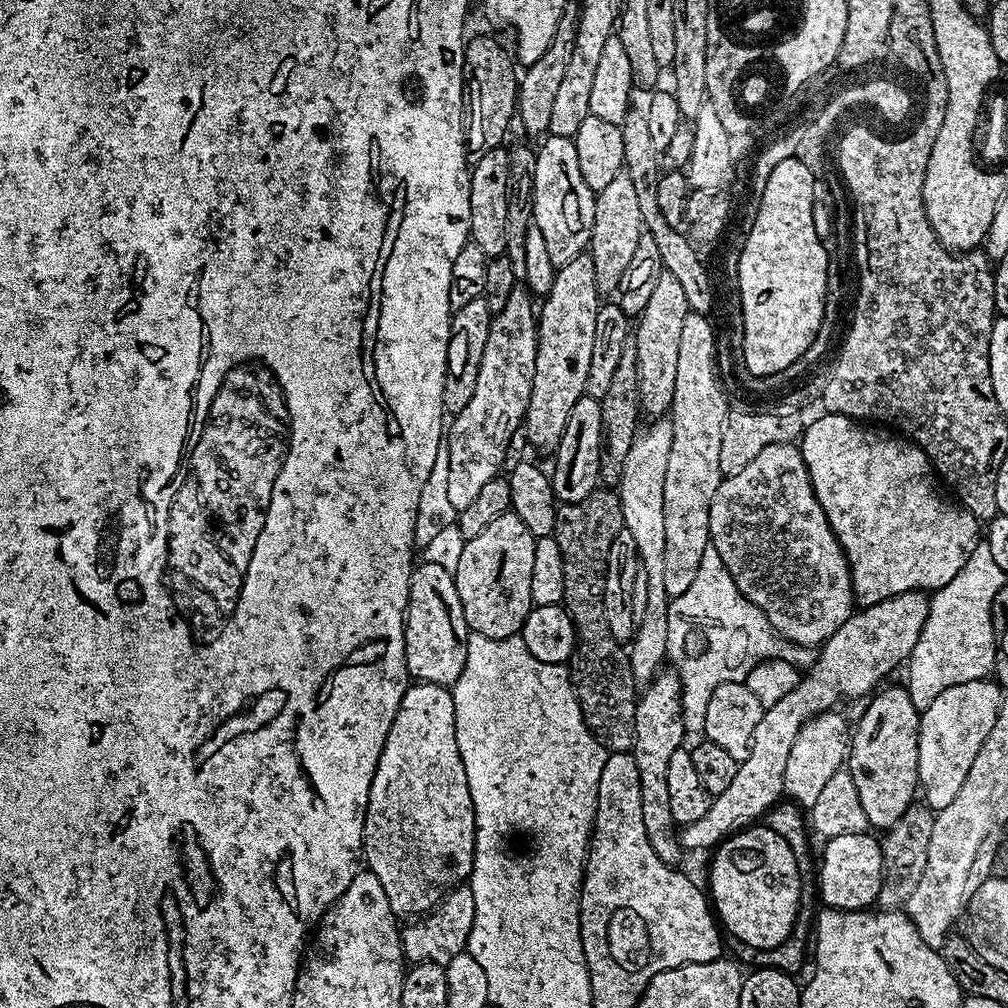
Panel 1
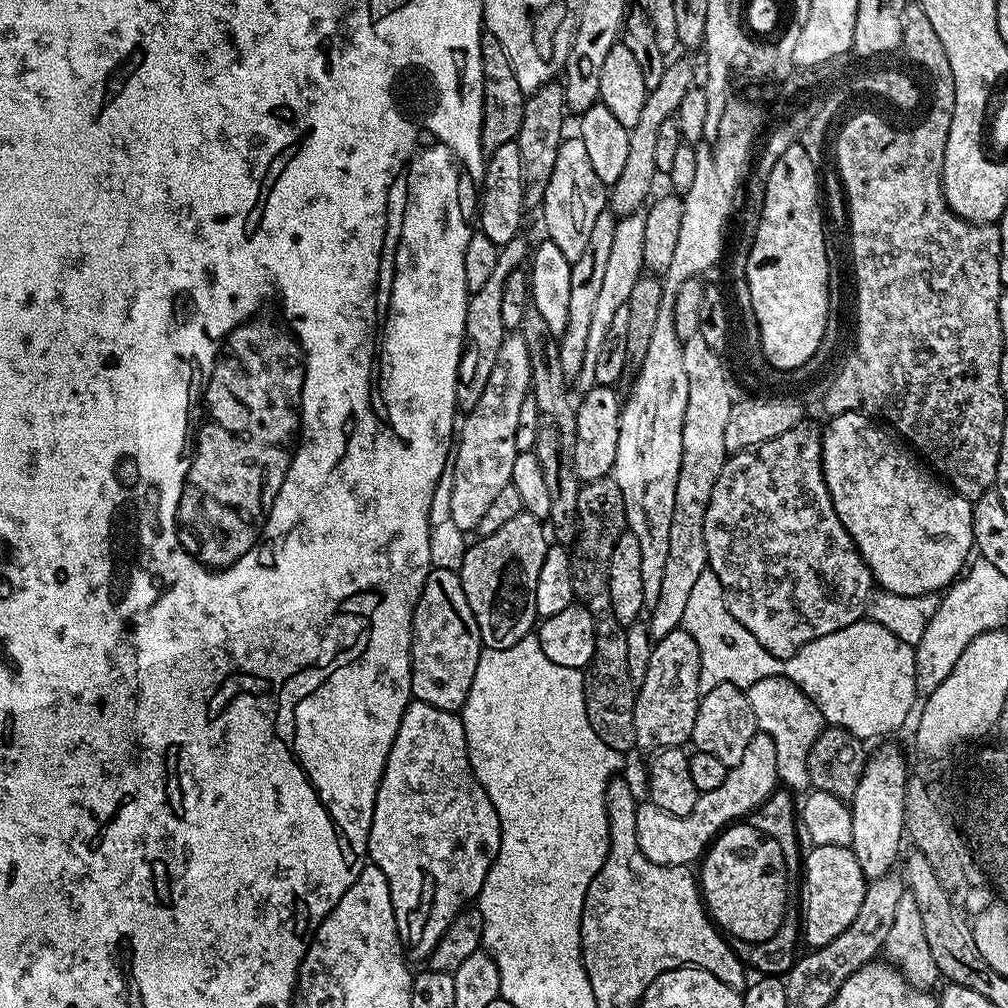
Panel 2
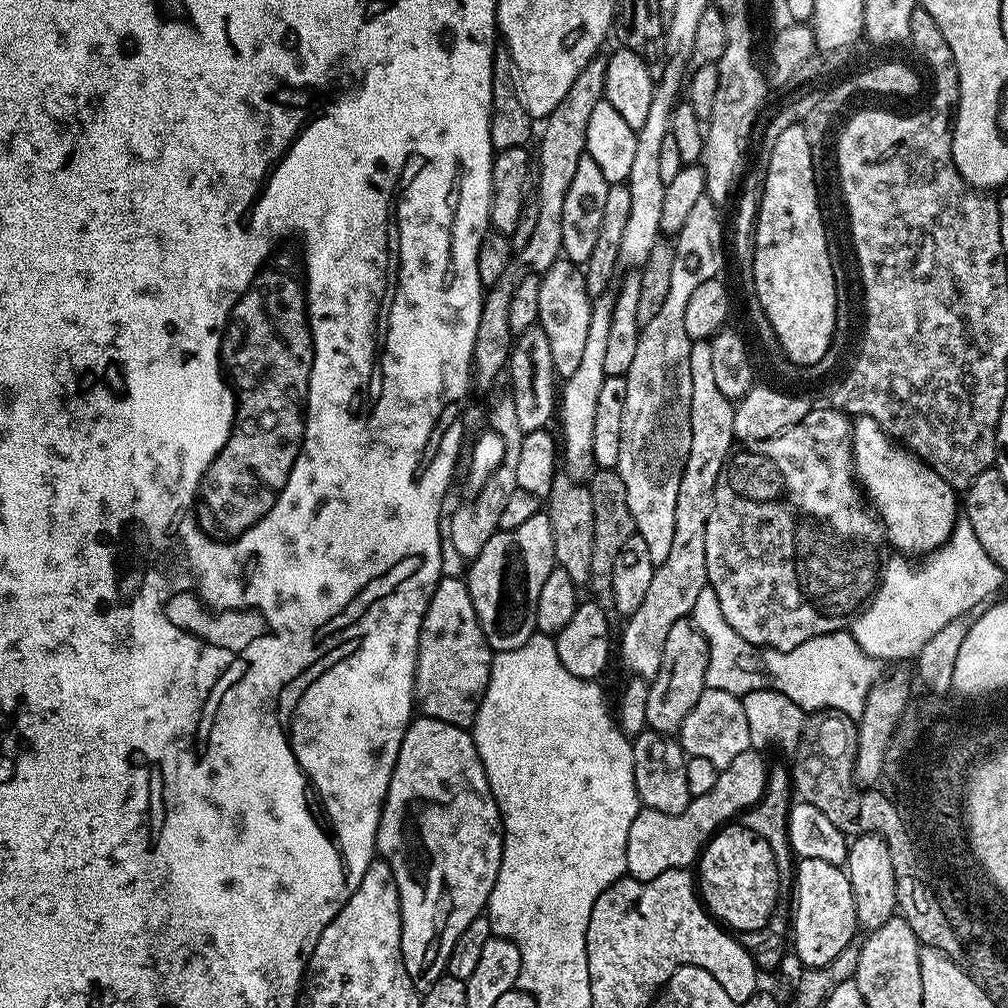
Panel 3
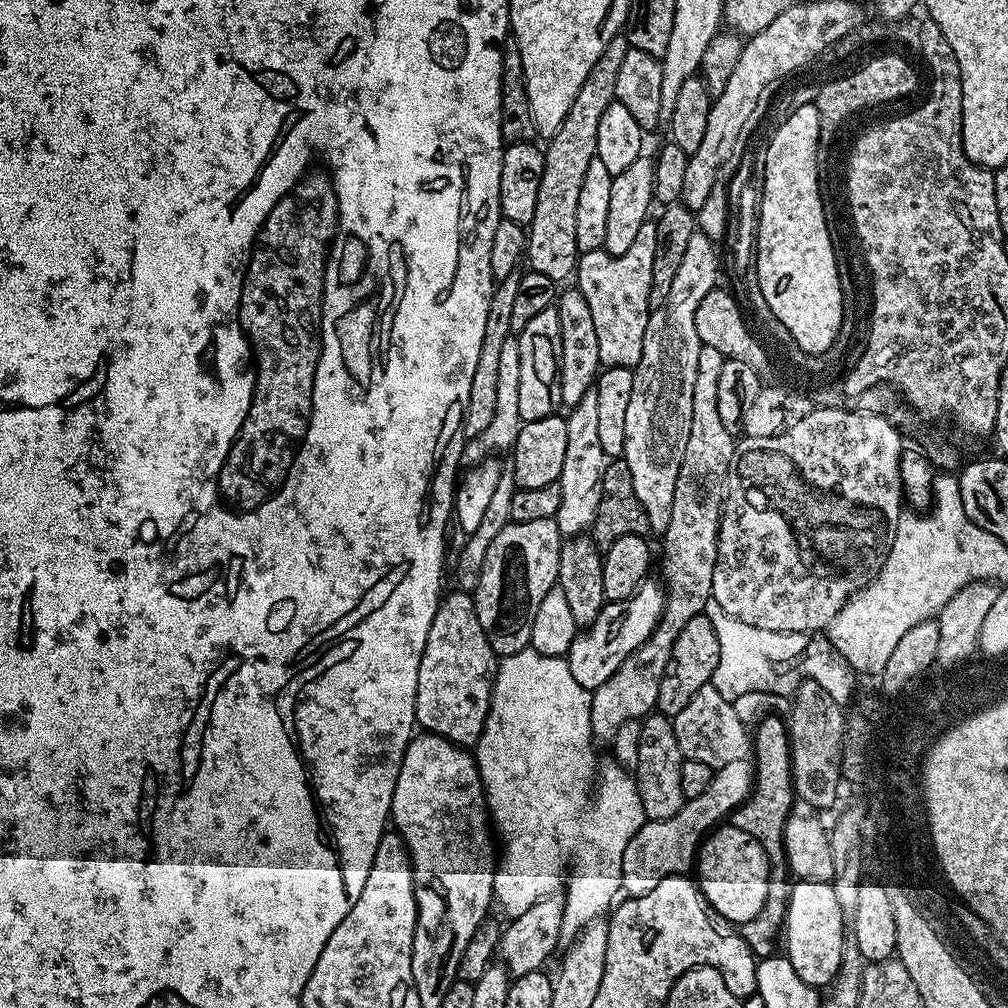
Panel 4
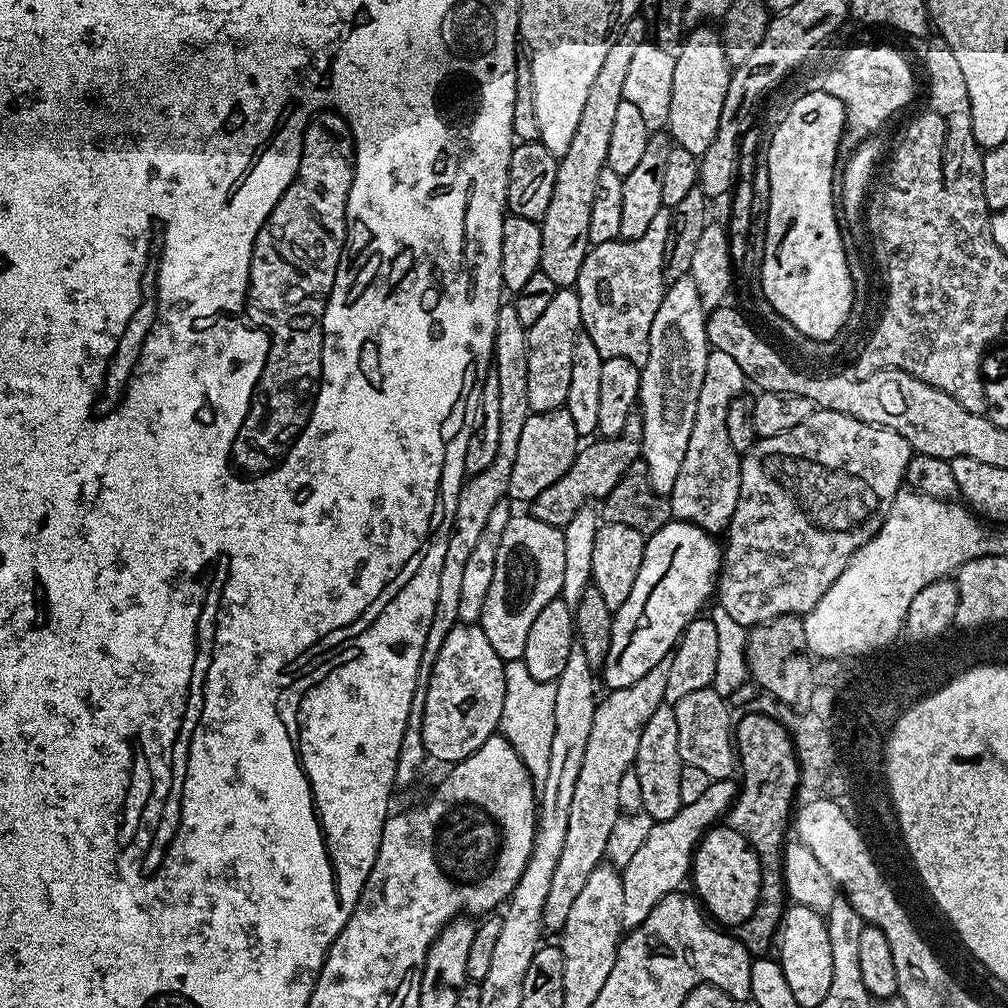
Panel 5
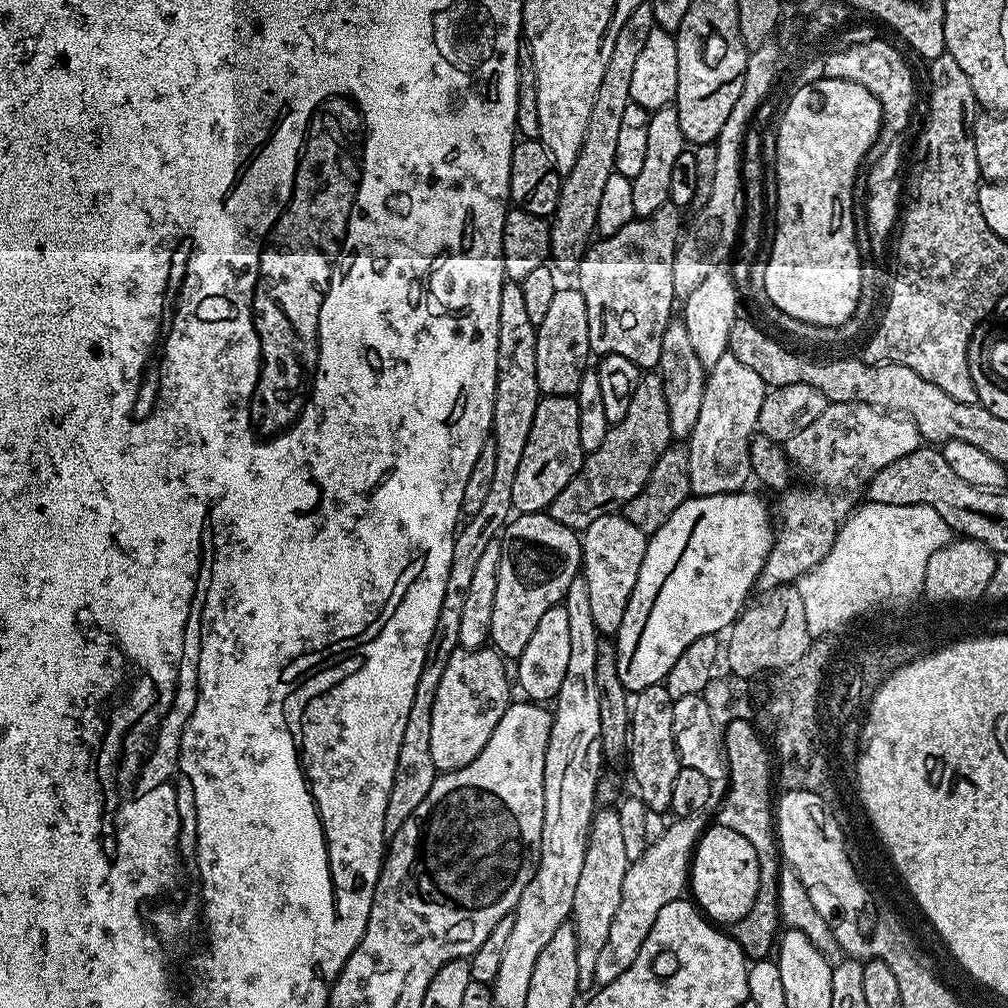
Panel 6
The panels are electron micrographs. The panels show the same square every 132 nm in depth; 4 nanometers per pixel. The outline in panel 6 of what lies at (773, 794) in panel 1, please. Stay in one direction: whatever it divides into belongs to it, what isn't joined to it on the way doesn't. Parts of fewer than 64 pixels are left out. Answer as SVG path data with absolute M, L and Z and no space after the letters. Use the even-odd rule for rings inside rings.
M700 816L673 819L662 836L649 843L640 858L629 863L626 878L622 882L622 902L618 902L618 914L614 914L614 922L610 922L606 946L598 950L598 962L594 966L597 985L614 982L618 974L626 974L626 970L630 970L630 962L638 958L638 950L642 950L642 942L646 942L646 934L650 934L650 926L654 926L654 918L658 918L662 906L685 895L690 884L692 854L696 841L702 835L700 822Z

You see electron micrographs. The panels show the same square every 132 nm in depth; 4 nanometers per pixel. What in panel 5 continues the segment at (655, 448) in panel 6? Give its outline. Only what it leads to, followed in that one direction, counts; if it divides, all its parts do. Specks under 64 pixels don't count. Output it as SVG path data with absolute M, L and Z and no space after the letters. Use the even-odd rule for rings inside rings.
M633 414L630 418L626 418L626 426L622 430L620 436L611 438L596 438L591 442L585 443L583 447L576 453L576 460L570 466L570 470L566 470L566 474L562 474L562 478L558 478L558 482L553 482L551 486L546 486L546 490L542 490L542 494L538 494L538 498L530 501L530 514L534 518L538 518L538 522L546 522L546 526L554 526L563 529L570 522L570 518L574 518L574 514L578 514L578 510L582 510L589 502L588 500L603 501L606 494L610 494L610 490L614 490L614 486L618 486L618 482L622 482L631 472L632 463L641 459L640 455L640 439L642 438L642 418L638 414Z

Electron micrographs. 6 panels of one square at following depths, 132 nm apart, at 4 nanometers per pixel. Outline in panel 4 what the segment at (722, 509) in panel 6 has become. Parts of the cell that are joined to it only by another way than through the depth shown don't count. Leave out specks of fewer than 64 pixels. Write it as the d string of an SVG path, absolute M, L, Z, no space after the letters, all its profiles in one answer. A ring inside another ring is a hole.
M649 578L642 581L633 596L605 603L591 626L577 631L566 659L578 686L589 690L602 686L602 682L606 682L606 678L610 678L610 674L614 674L614 670L618 670L618 666L622 666L622 662L626 662L626 658L630 658L630 654L634 654L634 650L638 650L650 634L654 634L662 618L666 595L665 585L656 580Z

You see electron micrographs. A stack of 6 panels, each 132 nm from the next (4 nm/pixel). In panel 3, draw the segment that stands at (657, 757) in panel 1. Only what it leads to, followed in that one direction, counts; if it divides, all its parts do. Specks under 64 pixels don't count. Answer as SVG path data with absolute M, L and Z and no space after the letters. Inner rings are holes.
M688 618L674 622L669 636L666 637L666 646L662 650L662 666L658 666L658 674L652 677L648 685L646 724L651 731L679 733L682 722L686 722L686 714L690 714L690 710L694 710L698 703L698 698L702 698L709 658L708 643L698 626Z

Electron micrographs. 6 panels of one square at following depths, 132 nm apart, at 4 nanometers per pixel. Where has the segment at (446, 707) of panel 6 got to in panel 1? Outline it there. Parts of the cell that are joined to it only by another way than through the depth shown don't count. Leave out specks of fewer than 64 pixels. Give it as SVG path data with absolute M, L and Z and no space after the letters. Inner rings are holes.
M417 563L408 587L408 611L404 614L404 653L409 677L422 684L437 684L443 688L456 684L462 674L462 666L466 666L469 635L455 575L442 566Z

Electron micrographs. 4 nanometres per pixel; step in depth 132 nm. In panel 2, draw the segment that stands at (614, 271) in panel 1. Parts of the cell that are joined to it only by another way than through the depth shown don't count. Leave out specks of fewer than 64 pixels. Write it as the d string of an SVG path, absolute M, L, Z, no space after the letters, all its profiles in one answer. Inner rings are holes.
M673 59L665 67L662 82L658 82L657 88L648 93L637 124L628 129L630 154L626 154L626 166L622 170L618 182L611 185L606 196L607 207L618 218L628 216L632 212L639 212L645 207L646 201L649 199L648 191L652 188L652 179L657 179L658 176L656 163L654 162L654 153L656 153L658 143L658 130L661 129L662 122L675 117L678 106L682 106L682 98L686 94L686 90L693 87L692 64L688 60L680 59ZM644 199L646 199L645 204Z

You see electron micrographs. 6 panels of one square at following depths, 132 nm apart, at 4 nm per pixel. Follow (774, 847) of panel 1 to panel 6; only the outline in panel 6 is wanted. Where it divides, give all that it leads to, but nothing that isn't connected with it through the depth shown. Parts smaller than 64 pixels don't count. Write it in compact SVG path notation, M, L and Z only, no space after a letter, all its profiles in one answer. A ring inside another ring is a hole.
M713 823L712 828L705 827L692 854L690 865L690 892L694 897L701 913L709 921L720 926L731 926L750 906L754 906L754 894L758 894L758 882L760 881L760 871L758 870L758 854L742 834L730 830L726 826Z

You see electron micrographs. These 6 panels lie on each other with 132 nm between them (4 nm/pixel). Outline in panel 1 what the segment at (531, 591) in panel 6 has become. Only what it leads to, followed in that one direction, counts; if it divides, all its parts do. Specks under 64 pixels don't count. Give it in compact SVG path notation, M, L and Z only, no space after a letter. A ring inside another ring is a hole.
M509 510L478 538L465 540L462 558L454 573L458 598L462 598L462 614L466 614L469 629L486 638L510 638L517 635L534 607L530 594L530 574L534 574L534 546L537 537L526 530L522 518Z

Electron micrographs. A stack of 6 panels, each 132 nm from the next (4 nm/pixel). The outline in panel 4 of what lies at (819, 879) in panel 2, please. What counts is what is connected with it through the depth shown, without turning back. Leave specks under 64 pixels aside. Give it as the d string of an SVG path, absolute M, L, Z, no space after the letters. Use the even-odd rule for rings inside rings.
M797 879L792 884L792 896L788 899L788 919L786 921L786 955L794 974L802 978L810 987L824 990L840 973L840 963L846 939L846 917L834 898L831 883L822 880Z

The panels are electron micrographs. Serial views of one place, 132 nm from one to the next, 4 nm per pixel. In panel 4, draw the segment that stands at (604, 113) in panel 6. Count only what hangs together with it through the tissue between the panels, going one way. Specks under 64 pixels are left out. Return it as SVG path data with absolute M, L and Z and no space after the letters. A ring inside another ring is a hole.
M624 34L606 42L606 50L602 50L590 74L586 74L586 82L582 82L582 90L578 90L574 106L570 106L562 126L558 126L558 134L551 136L547 141L548 148L543 149L544 173L542 186L538 186L538 206L534 206L534 218L526 228L526 264L531 271L546 274L546 278L557 282L563 282L567 276L569 279L576 270L578 242L574 242L574 209L578 206L578 193L582 190L586 169L596 159L598 121L606 106L610 106L616 98L614 85L629 47L627 35Z

